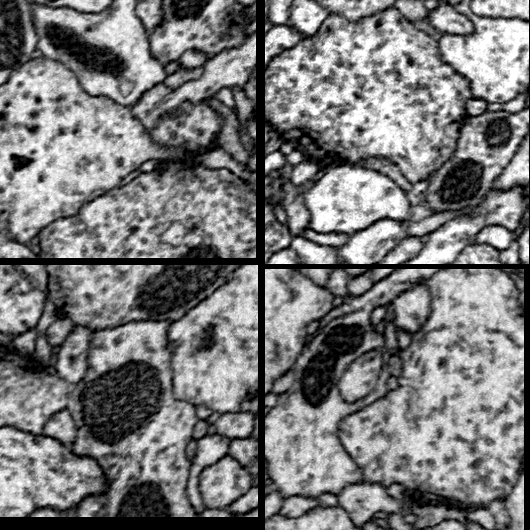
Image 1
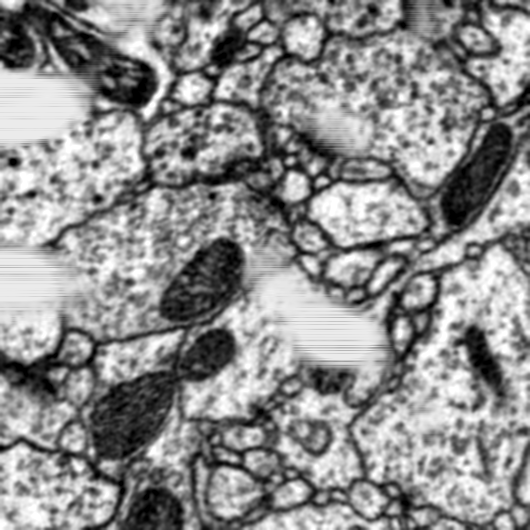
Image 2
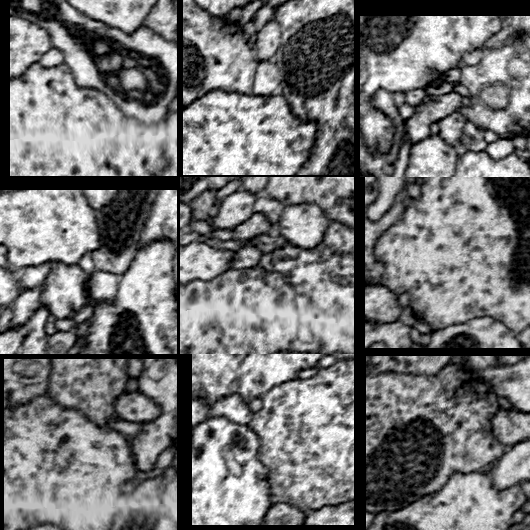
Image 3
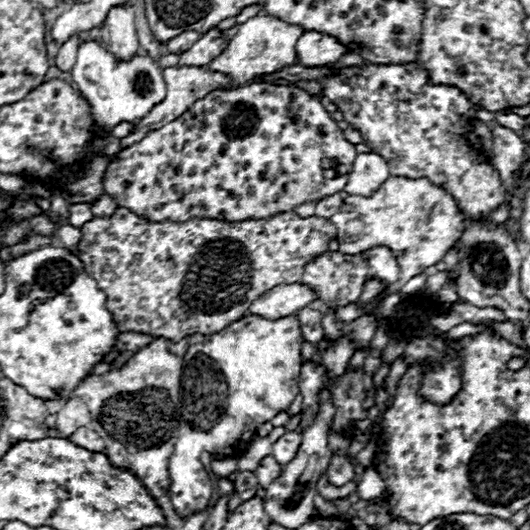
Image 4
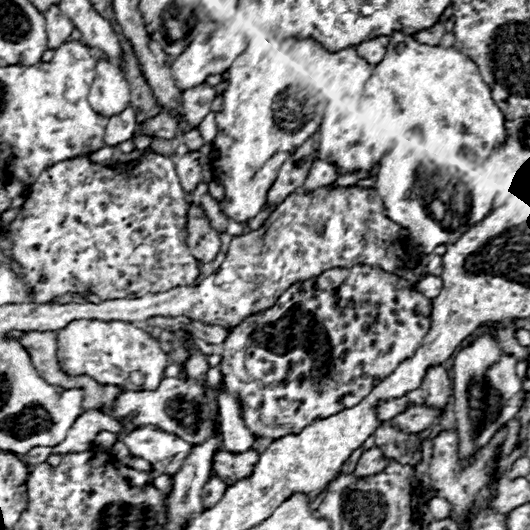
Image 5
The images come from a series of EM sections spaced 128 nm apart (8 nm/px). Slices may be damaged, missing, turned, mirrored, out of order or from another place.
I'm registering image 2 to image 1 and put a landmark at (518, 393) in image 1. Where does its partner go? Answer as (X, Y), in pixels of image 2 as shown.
(523, 391)

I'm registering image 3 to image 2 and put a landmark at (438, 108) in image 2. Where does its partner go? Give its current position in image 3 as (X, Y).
(74, 466)

